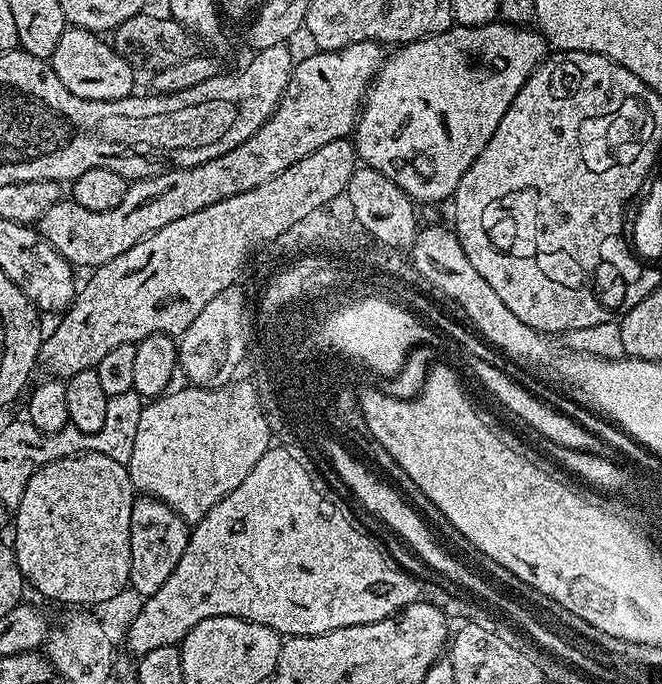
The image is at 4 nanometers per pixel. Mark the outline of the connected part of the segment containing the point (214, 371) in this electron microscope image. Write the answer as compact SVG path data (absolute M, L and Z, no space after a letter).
M240 286L222 290L190 322L190 326L178 340L178 368L189 385L198 388L216 388L224 377L232 372L232 367L240 359L241 353L250 347L250 316L244 309L244 292Z

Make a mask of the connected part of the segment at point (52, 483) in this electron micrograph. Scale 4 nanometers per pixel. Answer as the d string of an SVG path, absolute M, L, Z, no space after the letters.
M84 452L80 456L62 458L58 462L50 462L42 466L26 482L26 490L22 490L22 502L14 509L14 528L16 524L16 540L14 551L20 573L24 576L27 587L41 592L48 600L57 600L60 604L76 604L72 606L88 606L84 604L108 604L123 588L129 587L130 574L130 510L134 499L134 489L130 482L130 474L125 465L114 462L114 458L106 458L106 454L97 452Z

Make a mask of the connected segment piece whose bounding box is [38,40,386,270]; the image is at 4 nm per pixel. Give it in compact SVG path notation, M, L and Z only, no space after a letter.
M363 40L333 52L313 51L305 60L297 59L292 65L292 76L288 80L288 89L278 102L274 114L258 131L242 146L222 154L205 164L193 168L173 168L156 173L155 176L144 176L140 180L129 183L126 198L114 206L114 210L86 210L86 206L78 206L70 198L62 198L38 221L38 231L66 258L69 264L77 269L95 270L118 258L126 250L138 246L148 236L153 236L162 226L170 226L170 222L178 222L178 218L186 218L186 214L194 214L214 202L222 202L234 194L242 194L246 190L254 190L254 186L262 186L270 178L282 174L294 162L306 158L314 150L326 146L335 140L343 140L353 135L357 120L360 119L368 85L377 68L381 68L386 59L386 52L375 40Z

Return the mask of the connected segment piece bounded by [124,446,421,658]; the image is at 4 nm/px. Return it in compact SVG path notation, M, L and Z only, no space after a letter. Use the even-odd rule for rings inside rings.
M273 446L266 454L262 454L262 458L258 458L258 466L254 466L254 470L250 470L250 474L246 474L246 478L242 478L242 486L238 486L233 492L222 497L208 511L206 518L198 521L189 531L186 550L182 550L182 558L178 558L178 566L174 566L174 574L170 574L170 578L166 578L166 582L162 582L162 586L153 596L147 597L141 603L144 605L137 610L136 617L128 624L128 633L124 636L124 644L128 647L126 649L128 656L139 658L150 654L150 650L158 650L158 646L179 645L180 641L186 638L186 634L190 634L190 630L194 630L194 626L198 626L198 622L219 616L233 616L261 624L267 628L273 628L284 638L317 636L339 628L369 624L370 622L378 622L387 616L393 616L395 612L405 608L408 604L416 603L419 598L420 583L421 581L406 574L406 570L402 570L396 565L394 558L390 558L390 554L384 551L379 539L373 533L371 536L370 533L360 529L355 514L328 489L326 481L311 476L307 466L294 453L287 452L286 449L279 448L279 446Z

